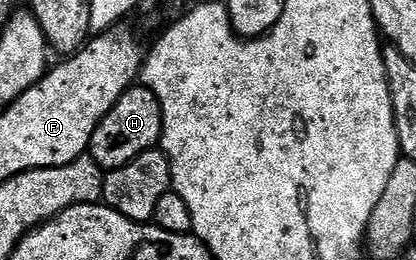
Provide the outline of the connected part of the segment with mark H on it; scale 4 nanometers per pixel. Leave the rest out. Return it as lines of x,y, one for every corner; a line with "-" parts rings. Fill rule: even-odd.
132,87
123,92
105,119
101,119
97,131
93,131
89,154
102,170
110,171
129,163
146,149
156,148
162,136
163,112
157,95
146,87

